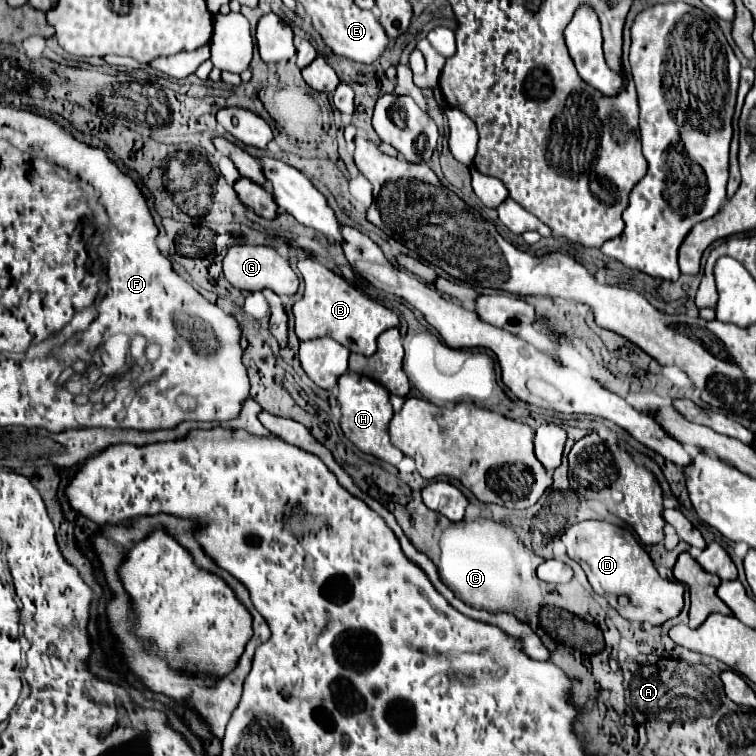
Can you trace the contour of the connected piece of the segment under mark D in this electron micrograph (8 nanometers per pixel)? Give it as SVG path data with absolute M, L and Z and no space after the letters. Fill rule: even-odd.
M582 521L562 533L568 557L584 569L592 589L602 595L624 619L662 625L682 611L684 585L660 577L650 555L626 529L606 521Z

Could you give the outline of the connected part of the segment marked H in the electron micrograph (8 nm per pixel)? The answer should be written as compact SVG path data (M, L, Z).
M344 373L338 381L338 403L342 407L342 419L340 427L344 435L364 453L370 453L390 465L398 465L404 459L404 453L396 449L388 437L388 423L392 419L392 403L390 393L382 385L378 385L374 379L358 375L358 373Z

